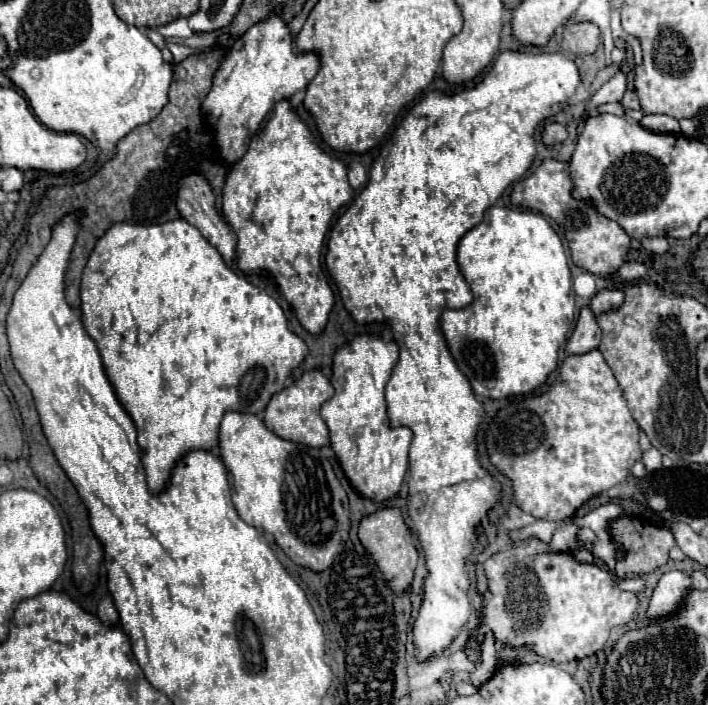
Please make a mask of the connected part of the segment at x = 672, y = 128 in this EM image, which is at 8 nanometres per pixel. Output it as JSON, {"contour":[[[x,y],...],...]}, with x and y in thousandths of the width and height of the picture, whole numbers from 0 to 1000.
{"contour":[[[910,163],[904,172],[907,180],[921,183],[927,189],[960,189],[960,177],[955,169],[941,166],[941,163]]]}

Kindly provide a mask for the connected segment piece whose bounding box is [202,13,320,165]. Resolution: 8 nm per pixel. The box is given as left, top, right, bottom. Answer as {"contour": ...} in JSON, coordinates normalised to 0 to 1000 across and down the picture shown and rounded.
{"contour":[[[381,18],[376,27],[356,35],[342,52],[336,52],[322,78],[314,84],[299,126],[288,140],[288,157],[305,186],[305,206],[311,223],[325,234],[336,228],[364,186],[370,169],[387,152],[390,143],[412,138],[421,126],[432,123],[452,98],[452,81],[446,72],[421,75],[415,67],[415,50],[395,18]]]}

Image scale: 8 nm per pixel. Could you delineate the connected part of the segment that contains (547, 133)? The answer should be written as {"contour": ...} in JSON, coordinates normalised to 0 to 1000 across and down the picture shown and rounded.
{"contour":[[[774,174],[768,180],[768,191],[766,191],[766,200],[771,206],[785,206],[785,203],[794,203],[799,197],[799,180],[788,177],[788,174]]]}

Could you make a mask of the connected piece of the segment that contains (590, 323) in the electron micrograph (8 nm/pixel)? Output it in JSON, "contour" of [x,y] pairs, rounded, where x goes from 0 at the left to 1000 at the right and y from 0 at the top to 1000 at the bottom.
{"contour":[[[822,435],[814,467],[808,470],[808,475],[799,487],[799,501],[802,504],[825,504],[825,501],[842,495],[847,489],[847,481],[850,481],[850,470],[842,458],[842,450],[836,447],[836,441],[831,435]]]}

